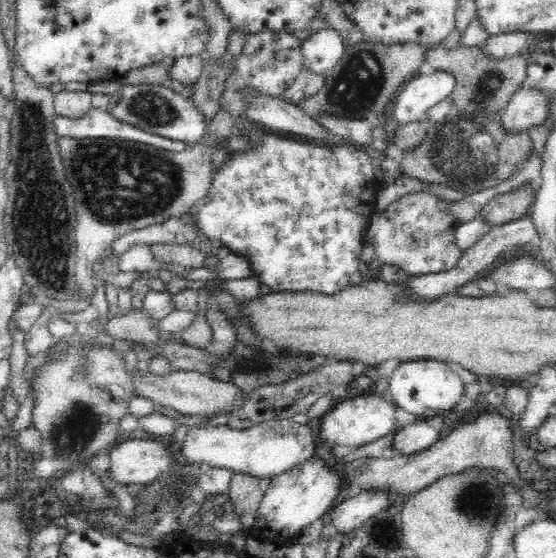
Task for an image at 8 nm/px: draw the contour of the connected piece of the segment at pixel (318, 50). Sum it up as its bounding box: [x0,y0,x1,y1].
[299,26,343,74]

